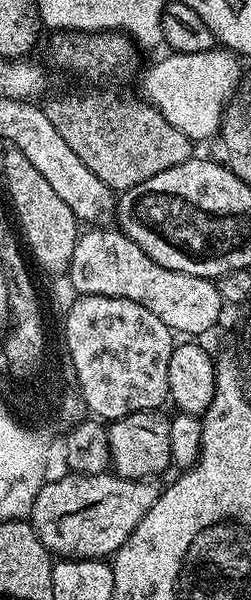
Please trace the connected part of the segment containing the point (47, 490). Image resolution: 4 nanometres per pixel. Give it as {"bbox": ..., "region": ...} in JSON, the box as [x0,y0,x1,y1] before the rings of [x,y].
{"bbox":[30,471,161,559],"region":[[[112,471],[100,473],[96,477],[67,476],[60,477],[57,481],[49,480],[40,488],[30,514],[38,539],[42,539],[49,553],[60,559],[65,557],[111,558],[123,547],[126,539],[130,539],[130,535],[138,527],[146,511],[150,511],[150,507],[154,507],[154,503],[160,498],[161,486],[152,479],[131,481],[125,477],[117,477]]]}

